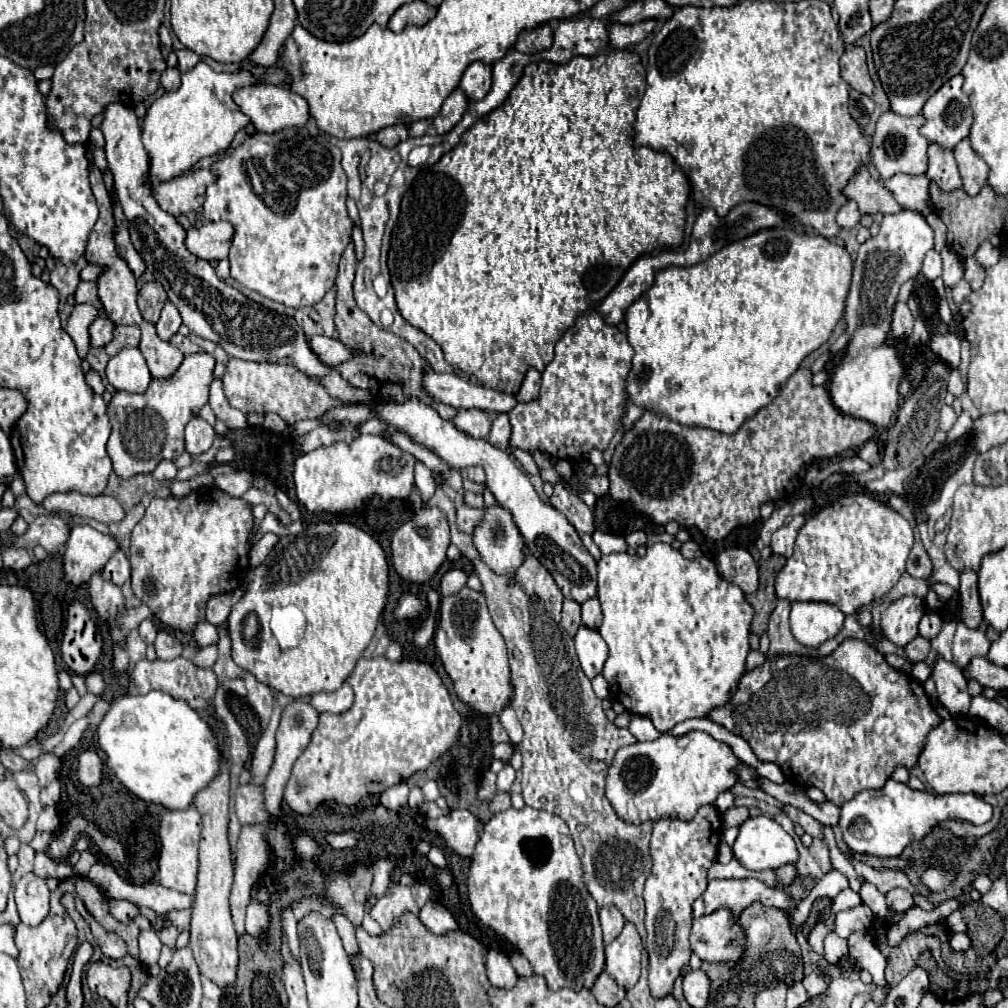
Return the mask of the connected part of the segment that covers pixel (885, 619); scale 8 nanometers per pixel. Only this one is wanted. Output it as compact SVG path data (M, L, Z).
M905 595L893 601L881 613L881 631L885 639L895 643L897 647L905 647L919 635L919 621L925 609L925 601L915 595Z

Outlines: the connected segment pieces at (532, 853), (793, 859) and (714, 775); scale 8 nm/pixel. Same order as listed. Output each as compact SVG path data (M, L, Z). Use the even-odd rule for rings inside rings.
M511 807L505 813L493 815L471 857L467 889L471 909L479 921L513 943L521 955L531 961L533 971L547 979L551 991L563 987L593 987L605 967L605 945L595 901L583 885L581 861L575 853L569 827L561 817L533 807L521 811Z
M759 815L759 817L749 817L741 827L739 827L739 837L733 845L733 853L737 861L751 871L763 871L763 869L779 869L779 865L795 865L799 859L799 851L795 847L793 837L773 819Z
M689 731L681 737L665 733L655 741L637 741L617 751L607 775L607 799L621 819L635 825L663 817L689 821L701 805L713 803L719 793L739 783L733 769L741 763L727 743L713 739L705 731Z

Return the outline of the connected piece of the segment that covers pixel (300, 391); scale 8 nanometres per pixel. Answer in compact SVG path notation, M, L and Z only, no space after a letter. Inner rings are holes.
M229 359L227 371L223 375L223 389L227 401L241 409L243 413L277 413L283 417L289 425L301 421L301 419L319 419L327 409L341 405L337 399L333 399L325 387L309 379L305 373L295 369L293 365L281 365L281 363L255 363L255 361L243 361L243 359Z

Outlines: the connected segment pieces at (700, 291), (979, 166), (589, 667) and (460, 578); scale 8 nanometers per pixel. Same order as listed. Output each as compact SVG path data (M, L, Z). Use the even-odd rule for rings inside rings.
M791 227L759 231L747 239L741 239L741 241L735 241L735 243L723 247L721 251L713 253L711 257L707 257L705 261L695 263L695 265L659 269L655 273L653 285L645 291L645 301L641 295L637 301L631 303L631 307L625 313L625 323L629 321L627 339L629 339L631 347L635 349L633 365L631 365L631 371L625 381L627 401L631 401L643 409L655 411L659 415L665 415L671 421L679 421L681 425L707 427L707 429L715 429L721 433L735 433L743 425L743 421L747 421L759 409L769 405L779 395L779 389L785 385L785 381L797 371L801 361L809 353L817 351L831 337L833 329L837 327L837 323L845 311L845 299L849 293L849 285L851 285L851 271L853 271L853 261L845 247L839 247L837 243L833 243L825 237L819 237L815 233L801 233Z
M963 139L955 147L955 159L959 165L959 173L963 177L963 189L969 195L977 195L981 191L981 187L987 183L989 165L973 151L969 139Z
M581 627L573 641L581 669L589 679L593 679L603 671L603 665L607 661L607 653L609 653L607 643L595 629L587 629L587 627Z
M451 569L441 577L441 595L453 595L461 591L467 583L467 573L463 569Z

